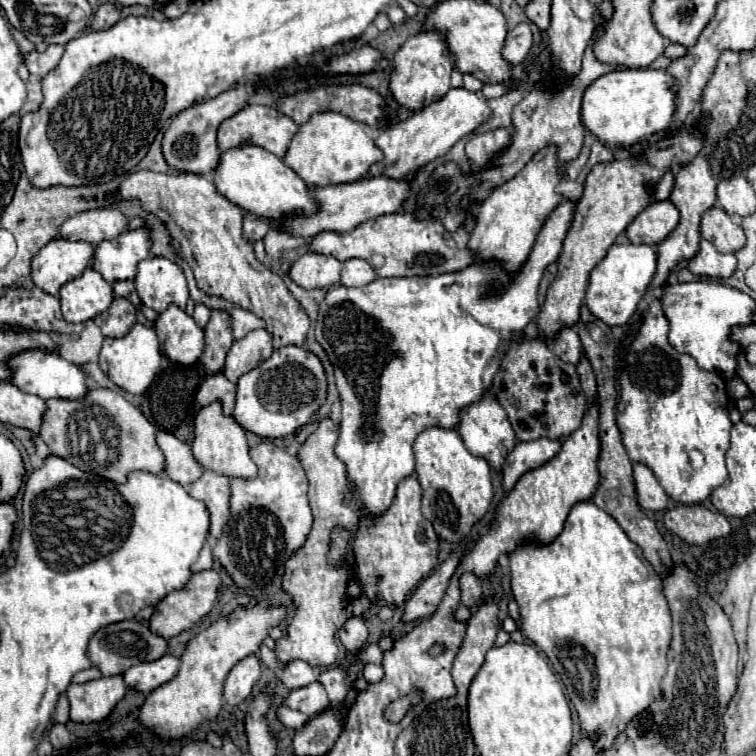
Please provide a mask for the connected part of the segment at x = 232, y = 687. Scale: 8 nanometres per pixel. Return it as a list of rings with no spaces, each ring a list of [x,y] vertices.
[[[249,655],[243,661],[239,661],[225,679],[225,687],[223,687],[225,703],[239,705],[241,701],[245,701],[253,691],[253,685],[259,681],[259,673],[261,669],[257,655]]]

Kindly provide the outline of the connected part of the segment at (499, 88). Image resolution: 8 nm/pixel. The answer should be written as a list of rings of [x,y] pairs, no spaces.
[[[489,83],[489,85],[485,85],[483,89],[481,89],[481,95],[483,97],[501,97],[501,95],[505,95],[509,89],[505,87],[505,83]]]

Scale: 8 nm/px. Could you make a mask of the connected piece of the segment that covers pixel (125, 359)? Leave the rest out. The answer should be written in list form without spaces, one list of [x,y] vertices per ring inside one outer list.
[[[137,323],[123,339],[105,339],[103,341],[103,349],[99,355],[99,367],[123,391],[141,395],[160,372],[162,356],[155,331]]]

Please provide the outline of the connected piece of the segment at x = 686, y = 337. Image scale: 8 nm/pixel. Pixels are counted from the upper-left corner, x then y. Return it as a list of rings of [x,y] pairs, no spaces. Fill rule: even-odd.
[[[713,281],[677,283],[665,289],[661,297],[661,307],[669,321],[669,343],[679,353],[691,355],[697,361],[697,365],[705,371],[727,373],[727,377],[733,377],[739,347],[729,339],[729,329],[733,325],[751,323],[755,301],[749,295]]]

